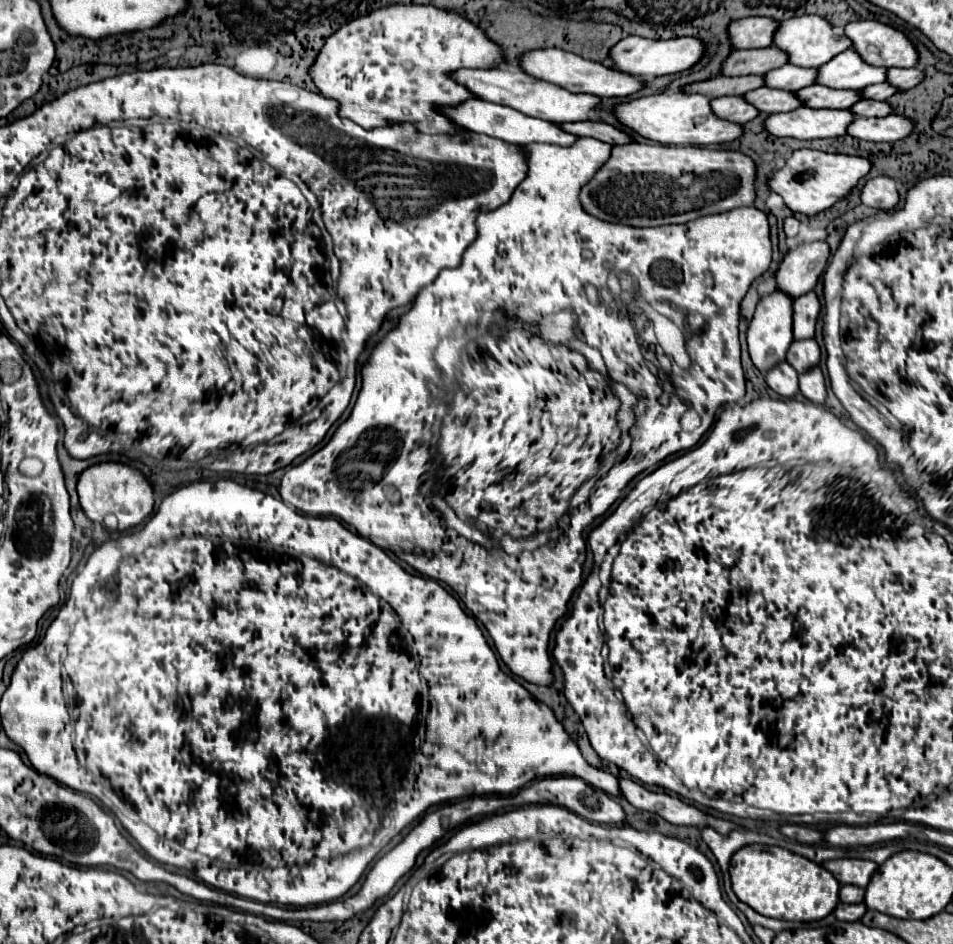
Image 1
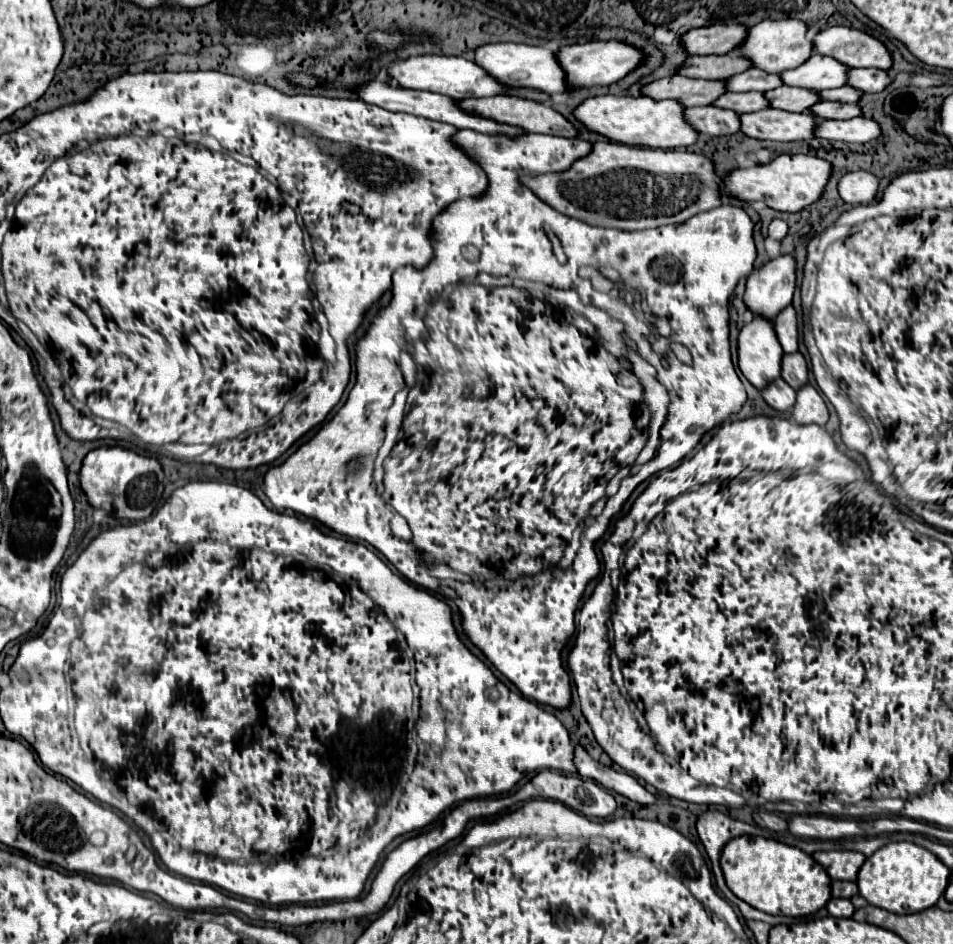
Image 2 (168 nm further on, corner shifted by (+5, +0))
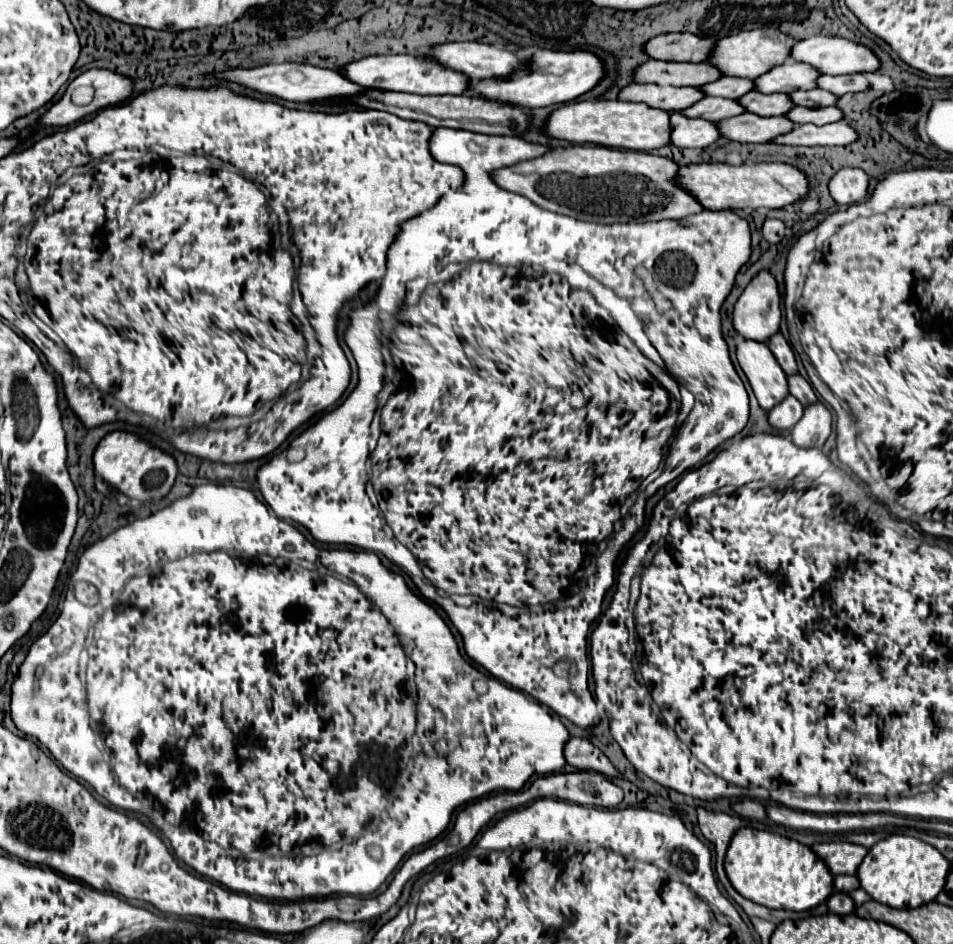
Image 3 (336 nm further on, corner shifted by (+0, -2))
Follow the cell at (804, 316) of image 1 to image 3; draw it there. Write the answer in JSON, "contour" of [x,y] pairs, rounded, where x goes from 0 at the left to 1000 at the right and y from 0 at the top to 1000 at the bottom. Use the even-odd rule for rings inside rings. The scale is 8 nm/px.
{"contour":[[[817,351],[817,353],[813,353],[813,355],[805,361],[805,365],[807,365],[807,370],[809,370],[809,372],[811,372],[811,376],[815,378],[815,382],[817,382],[817,387],[820,387],[820,391],[822,391],[826,397],[836,395],[834,374],[832,374],[832,370],[830,370],[828,361],[824,359],[824,355],[822,355],[820,351]]]}

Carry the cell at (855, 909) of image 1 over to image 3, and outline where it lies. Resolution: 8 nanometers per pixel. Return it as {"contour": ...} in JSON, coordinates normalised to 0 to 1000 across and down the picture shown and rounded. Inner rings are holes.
{"contour":[[[874,946],[868,954],[868,961],[872,967],[878,967],[878,969],[893,969],[897,965],[895,952],[887,946]]]}

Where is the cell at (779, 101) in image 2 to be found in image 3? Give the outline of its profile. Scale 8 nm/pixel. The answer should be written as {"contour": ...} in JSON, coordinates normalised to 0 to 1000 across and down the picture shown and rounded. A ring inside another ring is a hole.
{"contour":[[[786,96],[786,101],[780,101],[775,107],[784,118],[794,120],[799,124],[809,124],[809,122],[826,122],[834,109],[826,99],[796,99],[796,96]]]}

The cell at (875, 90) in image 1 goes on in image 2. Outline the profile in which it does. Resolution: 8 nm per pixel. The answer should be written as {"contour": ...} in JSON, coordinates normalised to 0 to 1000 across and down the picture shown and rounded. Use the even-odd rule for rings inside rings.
{"contour":[[[890,90],[881,92],[881,94],[867,94],[860,96],[860,107],[879,107],[879,109],[898,109],[902,105],[902,96],[894,94]]]}

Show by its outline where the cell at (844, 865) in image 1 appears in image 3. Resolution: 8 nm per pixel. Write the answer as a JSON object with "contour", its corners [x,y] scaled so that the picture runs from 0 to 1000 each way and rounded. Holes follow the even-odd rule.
{"contour":[[[859,893],[851,897],[859,906],[874,927],[897,927],[910,899],[895,893]]]}

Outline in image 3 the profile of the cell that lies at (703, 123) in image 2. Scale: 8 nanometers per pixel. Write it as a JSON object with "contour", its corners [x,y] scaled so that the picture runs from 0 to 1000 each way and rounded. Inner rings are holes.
{"contour":[[[712,120],[704,122],[704,154],[708,156],[744,156],[757,145],[752,130],[725,126]]]}

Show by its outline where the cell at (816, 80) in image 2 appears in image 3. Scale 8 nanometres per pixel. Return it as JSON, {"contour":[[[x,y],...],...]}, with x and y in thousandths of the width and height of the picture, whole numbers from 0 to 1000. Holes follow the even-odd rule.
{"contour":[[[828,63],[828,67],[811,71],[811,75],[792,84],[792,88],[799,99],[832,99],[838,94],[855,94],[859,82],[861,75],[857,71]]]}

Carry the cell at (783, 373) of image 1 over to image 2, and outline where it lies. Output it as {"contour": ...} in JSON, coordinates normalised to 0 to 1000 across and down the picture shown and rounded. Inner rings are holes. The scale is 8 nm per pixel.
{"contour":[[[814,401],[814,404],[810,404],[810,408],[806,408],[800,414],[800,421],[812,435],[825,438],[827,433],[831,433],[831,429],[835,425],[835,414],[831,414],[831,410],[825,404]]]}

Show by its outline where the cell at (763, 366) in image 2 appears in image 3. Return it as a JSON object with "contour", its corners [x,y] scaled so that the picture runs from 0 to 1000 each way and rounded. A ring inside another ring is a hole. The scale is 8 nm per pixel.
{"contour":[[[778,359],[773,363],[773,382],[786,401],[786,408],[796,425],[796,429],[807,435],[813,431],[826,414],[826,397],[815,385],[813,376],[801,361]]]}

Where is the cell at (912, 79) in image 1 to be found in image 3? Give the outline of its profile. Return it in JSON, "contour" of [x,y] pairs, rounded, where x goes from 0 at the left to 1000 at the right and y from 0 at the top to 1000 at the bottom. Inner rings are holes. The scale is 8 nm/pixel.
{"contour":[[[893,77],[893,79],[861,79],[861,84],[857,84],[857,92],[868,94],[882,103],[887,99],[910,96],[914,90],[906,77]]]}

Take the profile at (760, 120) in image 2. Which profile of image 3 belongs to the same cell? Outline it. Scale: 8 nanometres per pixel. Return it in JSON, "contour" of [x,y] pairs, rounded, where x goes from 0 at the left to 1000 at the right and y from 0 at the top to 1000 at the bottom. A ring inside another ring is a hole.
{"contour":[[[792,120],[773,122],[769,126],[757,128],[759,145],[773,151],[805,151],[817,143],[834,137],[834,130],[826,124],[799,124]]]}

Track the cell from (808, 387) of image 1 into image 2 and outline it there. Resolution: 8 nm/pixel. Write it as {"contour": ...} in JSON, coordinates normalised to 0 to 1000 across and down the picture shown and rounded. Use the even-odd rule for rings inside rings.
{"contour":[[[844,408],[837,414],[835,429],[833,429],[833,435],[831,435],[831,444],[839,450],[850,450],[850,448],[856,448],[860,452],[867,450],[869,431],[867,431],[863,418],[852,408]]]}

